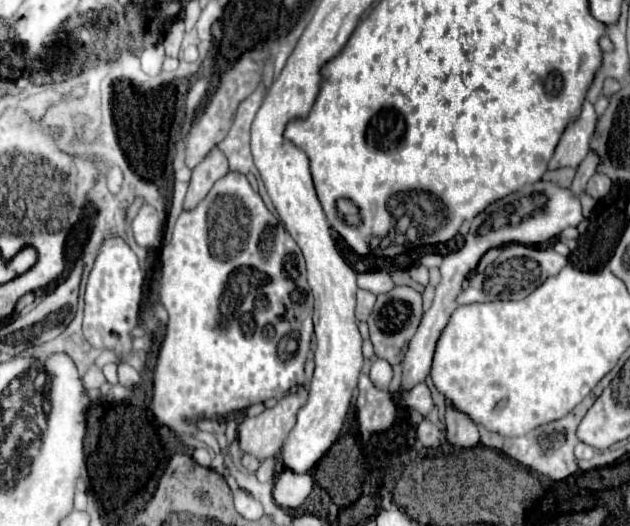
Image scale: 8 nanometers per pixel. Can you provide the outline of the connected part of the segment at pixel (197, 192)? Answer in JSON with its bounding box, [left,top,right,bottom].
[184,146,228,208]

